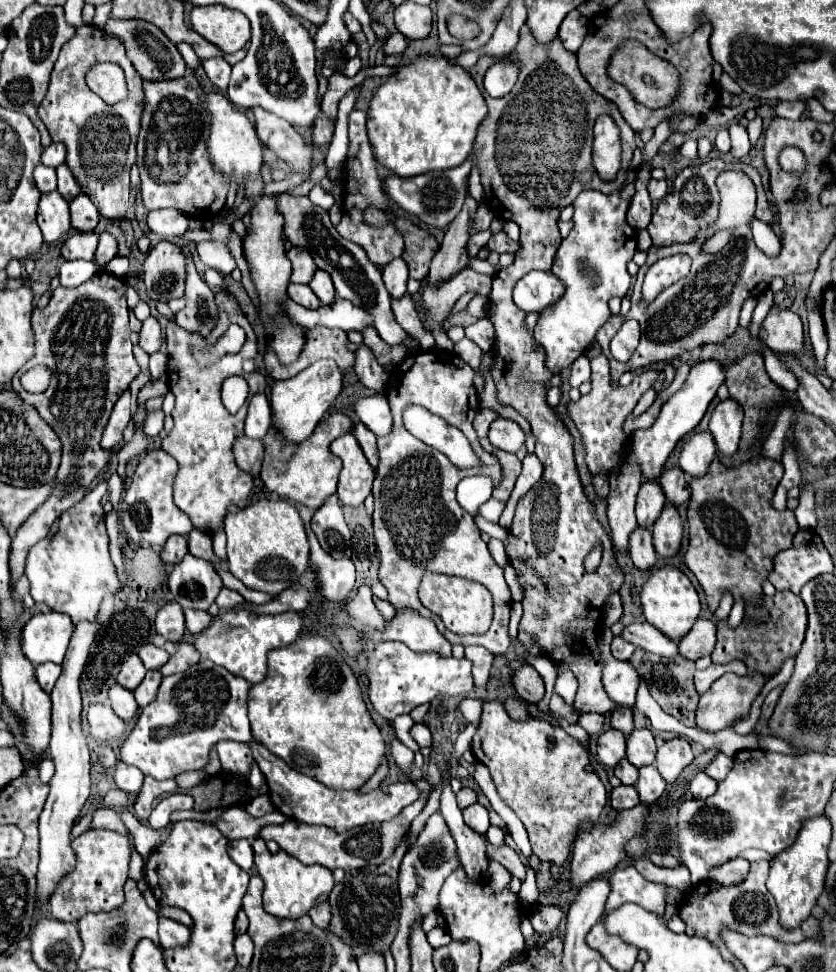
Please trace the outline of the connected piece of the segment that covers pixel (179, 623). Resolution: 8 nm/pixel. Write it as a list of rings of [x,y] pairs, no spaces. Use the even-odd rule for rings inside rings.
[[[167,602],[155,618],[157,632],[165,636],[171,642],[179,642],[185,632],[185,618],[183,618],[183,608],[175,602]]]

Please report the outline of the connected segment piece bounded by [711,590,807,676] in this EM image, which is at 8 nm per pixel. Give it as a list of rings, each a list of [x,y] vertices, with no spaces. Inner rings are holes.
[[[777,592],[773,598],[765,596],[765,608],[771,612],[767,624],[741,624],[735,630],[727,622],[717,622],[717,646],[711,654],[715,664],[727,664],[731,660],[741,660],[751,672],[761,672],[763,676],[775,676],[789,656],[795,656],[803,644],[807,630],[807,610],[803,600],[793,592]]]

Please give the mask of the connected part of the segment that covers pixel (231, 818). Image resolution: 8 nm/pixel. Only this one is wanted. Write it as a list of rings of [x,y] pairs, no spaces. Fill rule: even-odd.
[[[231,806],[223,810],[223,816],[219,820],[213,820],[211,824],[219,828],[219,832],[225,834],[229,840],[239,840],[239,838],[255,840],[259,836],[259,830],[269,824],[269,816],[253,818],[251,814],[247,814],[245,808]]]

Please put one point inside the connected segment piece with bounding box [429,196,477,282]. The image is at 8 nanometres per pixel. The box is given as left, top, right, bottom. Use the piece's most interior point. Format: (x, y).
(452, 256)

